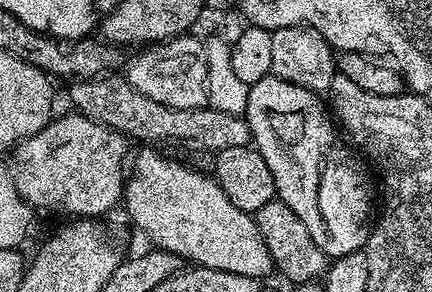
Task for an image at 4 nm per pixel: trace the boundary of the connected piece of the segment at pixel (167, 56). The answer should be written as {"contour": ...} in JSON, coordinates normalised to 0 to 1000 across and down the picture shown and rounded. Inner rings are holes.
{"contour":[[[451,116],[405,123],[315,178],[322,182],[306,199],[289,271],[336,336],[394,370],[468,370],[481,353],[477,171],[472,140]]]}

